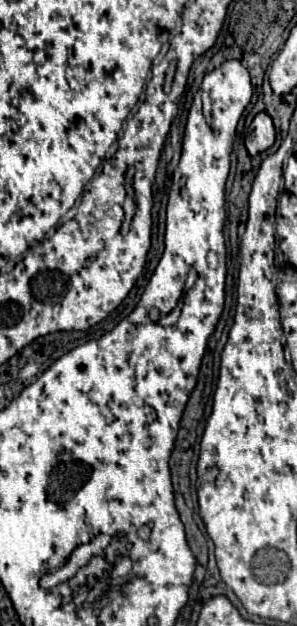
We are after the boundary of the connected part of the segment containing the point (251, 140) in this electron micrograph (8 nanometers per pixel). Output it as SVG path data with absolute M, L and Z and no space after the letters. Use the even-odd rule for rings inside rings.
M260 112L248 132L246 132L246 138L244 138L244 144L250 152L250 156L256 156L264 150L268 150L276 140L276 130L274 130L274 124L272 124L272 118L266 114L266 112Z

